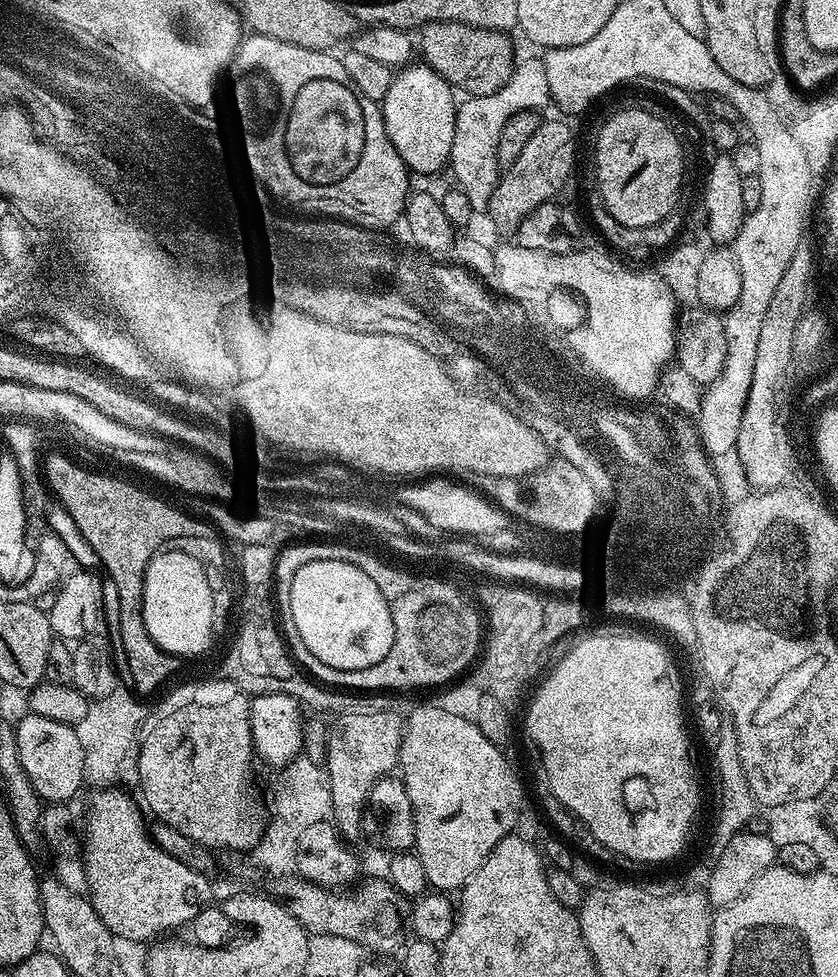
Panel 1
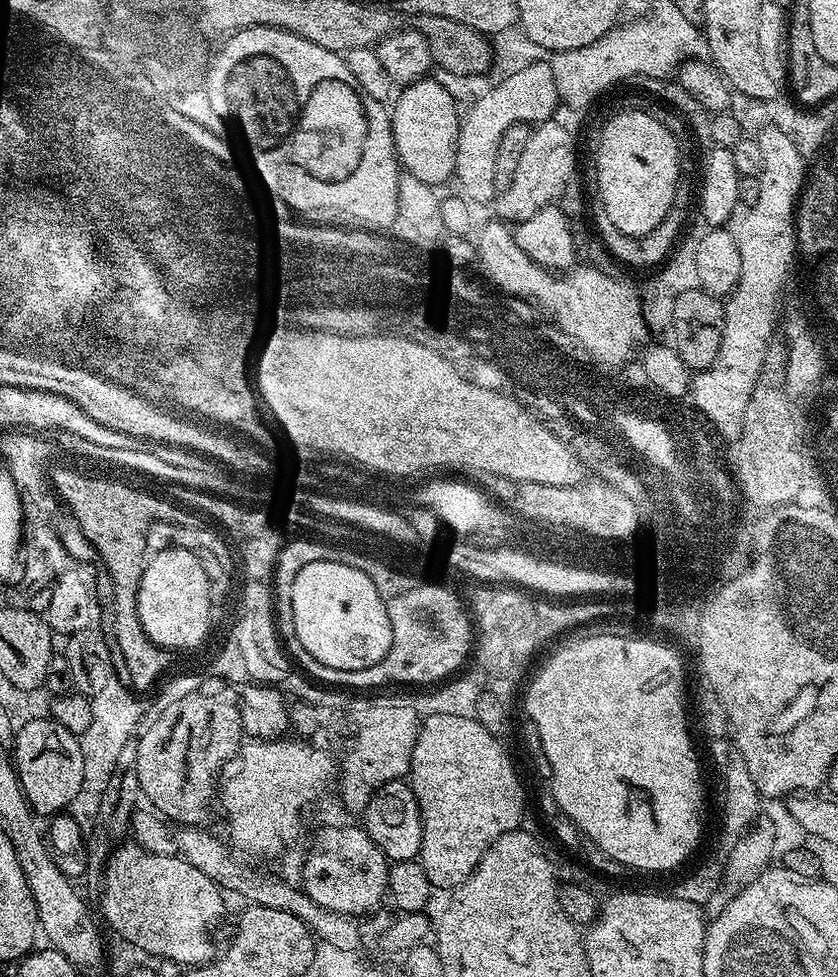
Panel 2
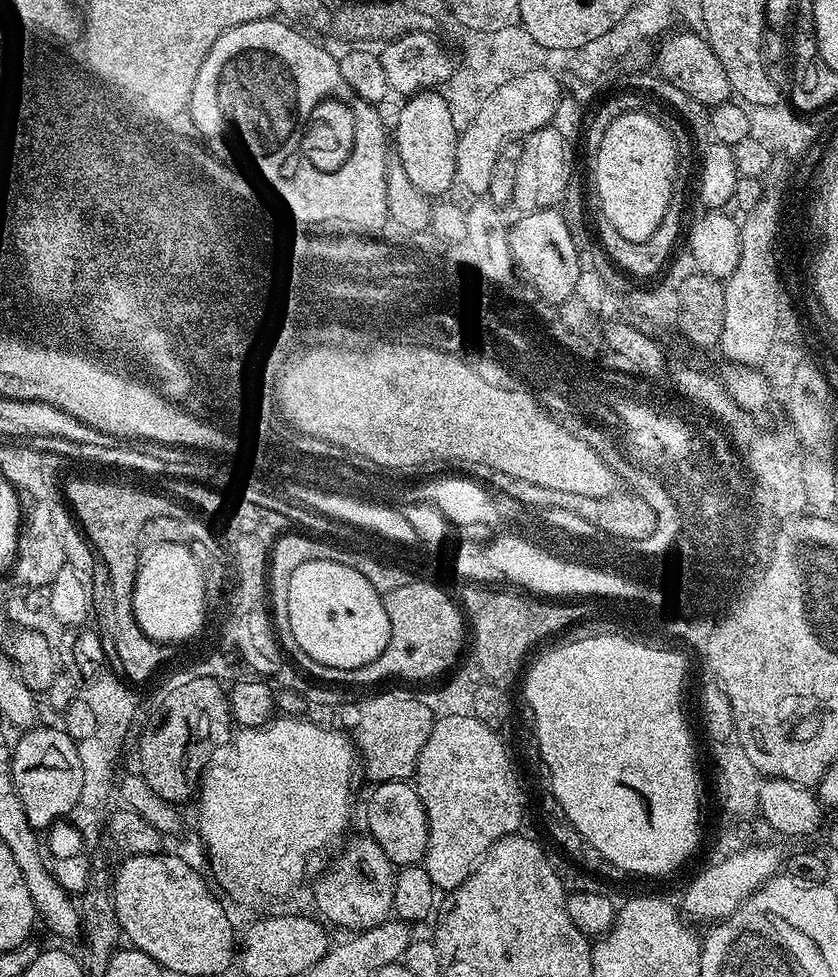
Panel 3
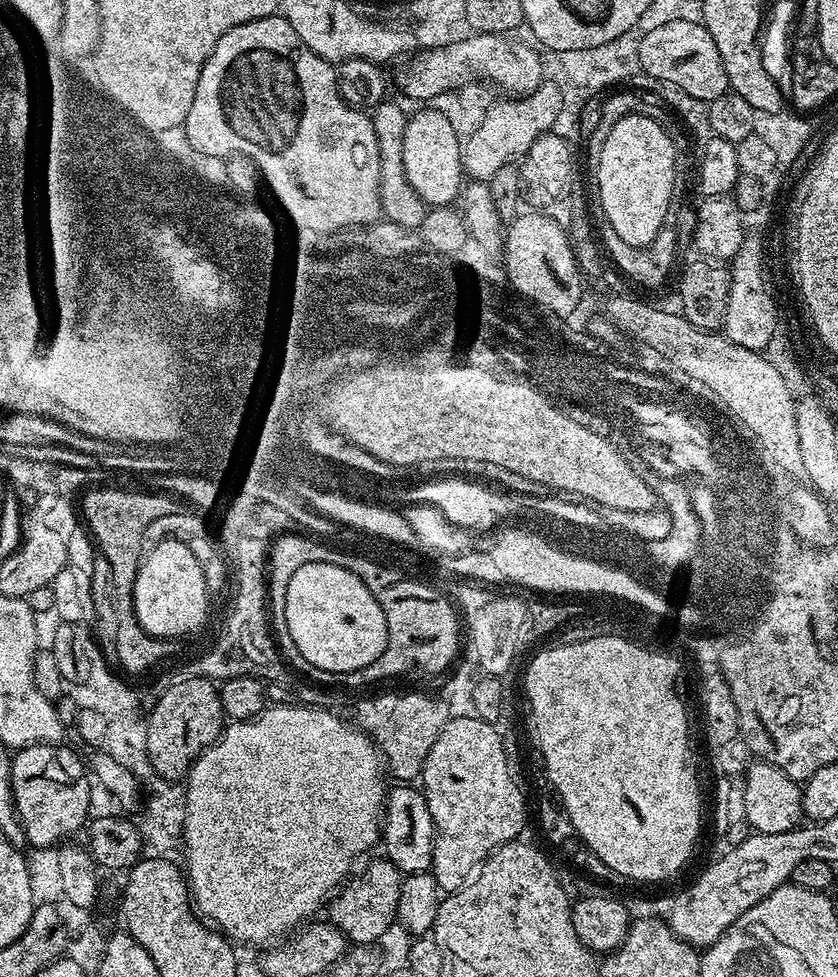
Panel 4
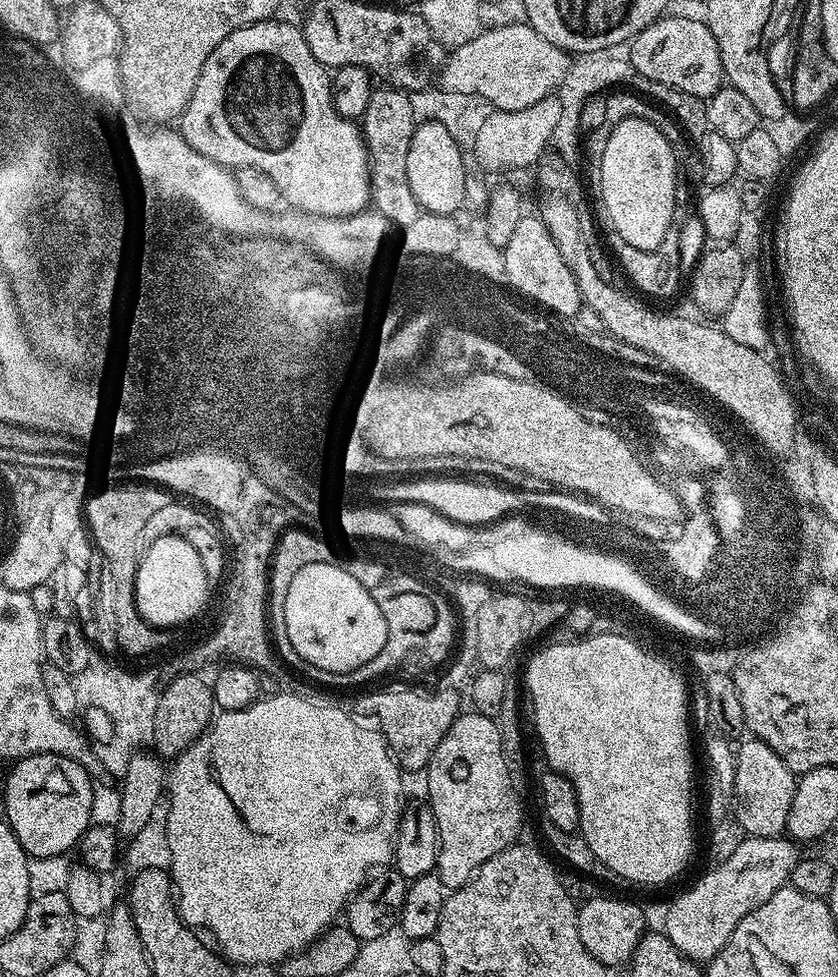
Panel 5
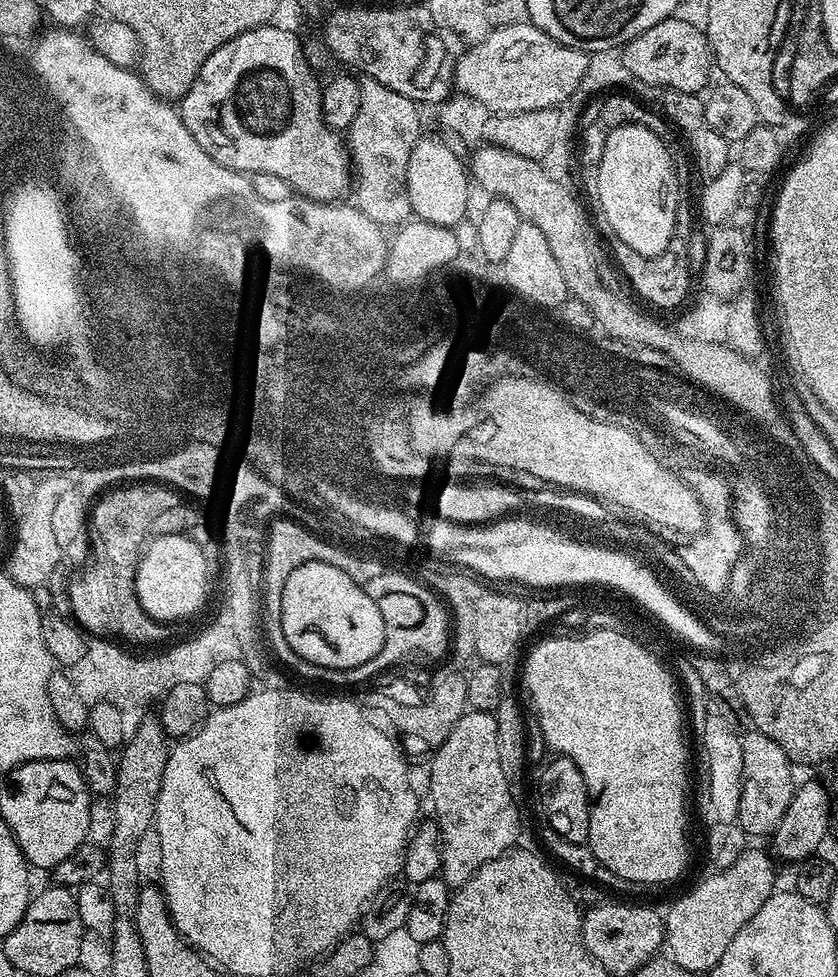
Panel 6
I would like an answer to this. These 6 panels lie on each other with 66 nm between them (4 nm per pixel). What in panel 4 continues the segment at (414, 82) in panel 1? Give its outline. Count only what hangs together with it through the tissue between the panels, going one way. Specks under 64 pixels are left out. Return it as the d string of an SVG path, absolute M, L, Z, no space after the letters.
M424 106L421 112L411 113L408 116L406 134L402 138L402 162L406 166L406 178L414 190L429 206L451 205L452 199L459 197L462 192L462 185L466 180L464 162L462 159L462 138L454 132L453 126L446 114L442 113L435 106Z

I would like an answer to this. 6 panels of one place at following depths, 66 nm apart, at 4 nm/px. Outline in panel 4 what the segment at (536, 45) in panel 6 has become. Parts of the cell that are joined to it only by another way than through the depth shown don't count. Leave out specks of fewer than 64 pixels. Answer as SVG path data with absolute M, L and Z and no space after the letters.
M482 32L469 35L467 39L453 42L445 48L424 48L399 65L401 68L396 72L396 84L410 99L432 102L436 97L452 92L455 85L463 84L472 76L484 74L500 80L500 90L509 97L525 96L545 79L546 64L539 56L541 53L531 43L520 43L519 39L508 40L505 35Z

